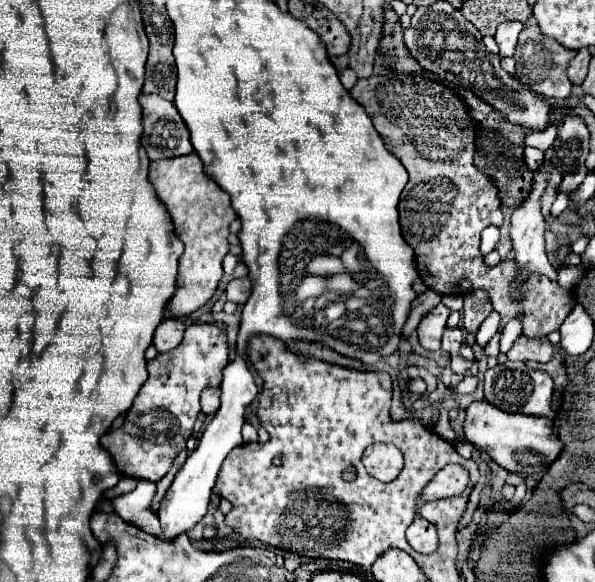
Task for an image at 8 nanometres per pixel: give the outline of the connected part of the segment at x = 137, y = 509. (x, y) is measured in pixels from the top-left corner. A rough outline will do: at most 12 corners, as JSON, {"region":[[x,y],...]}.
{"region":[[155,483],[115,499],[113,511],[127,523],[159,537],[161,525],[149,509]]}

